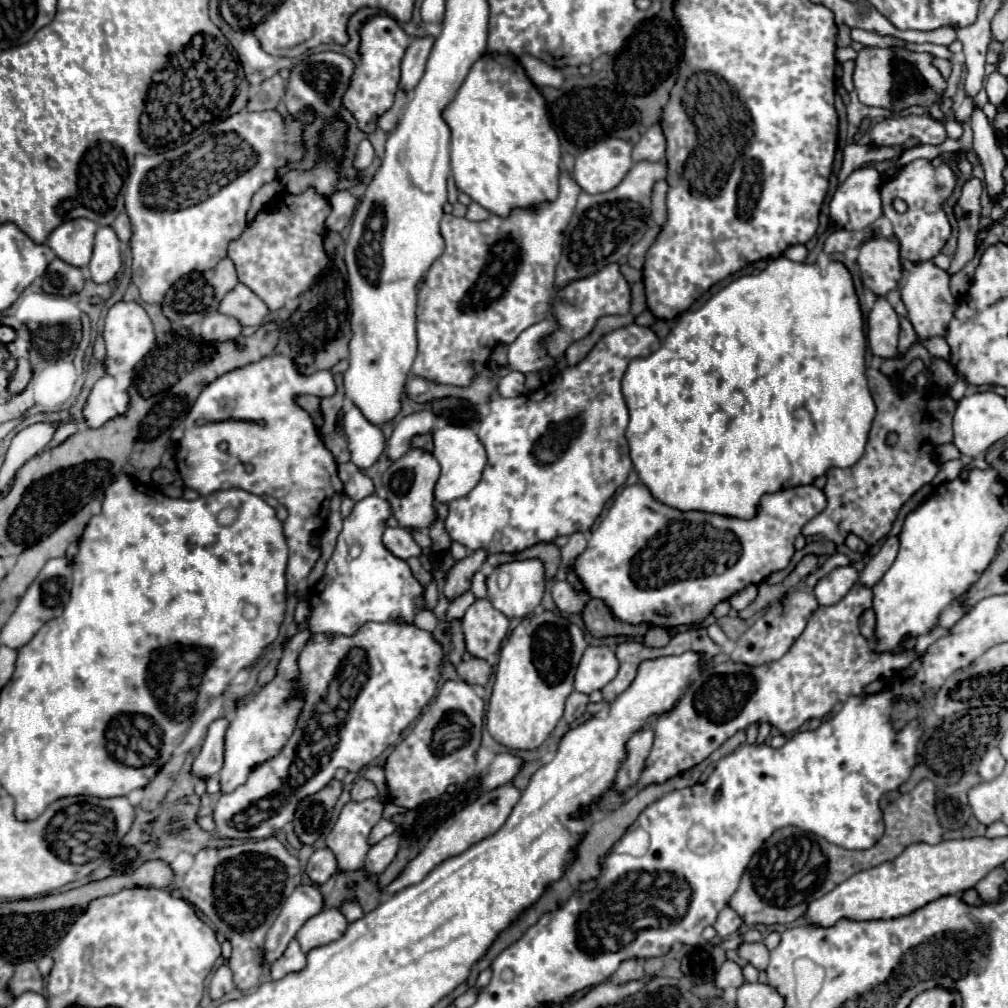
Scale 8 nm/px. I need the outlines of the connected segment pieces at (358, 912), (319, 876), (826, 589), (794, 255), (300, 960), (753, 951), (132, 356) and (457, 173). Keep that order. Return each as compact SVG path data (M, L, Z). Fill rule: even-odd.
M348 901L348 903L344 903L342 905L342 915L352 923L352 921L356 921L356 919L360 919L364 913L362 913L362 907L358 905L358 903L354 903L354 901Z
M324 847L324 849L314 851L312 857L308 859L306 875L310 877L312 883L322 885L322 883L328 881L328 877L330 877L332 873L336 873L336 869L338 869L338 863L336 863L334 853L332 853L328 847Z
M852 565L838 567L816 583L814 595L820 605L834 605L850 591L856 579L858 579L858 571Z
M792 245L792 247L788 247L782 255L784 257L788 257L788 259L792 259L792 261L804 261L806 259L806 247L804 245Z
M292 939L292 943L286 947L286 951L282 953L280 959L276 959L270 969L272 969L272 979L282 979L288 973L294 971L302 971L306 963L306 955L300 951L300 945L296 943L296 939Z
M742 943L736 947L736 953L758 971L764 971L768 967L768 949L764 943Z
M118 301L114 303L104 319L104 345L106 345L106 359L104 359L104 373L116 377L118 373L126 373L134 369L134 365L154 347L154 327L144 311L144 307L136 301Z
M484 53L472 65L456 97L442 111L442 117L452 131L452 177L456 187L470 195L472 201L480 203L490 213L508 215L512 207L534 207L536 203L556 199L560 175L560 141L550 125L542 93L528 79L518 57Z

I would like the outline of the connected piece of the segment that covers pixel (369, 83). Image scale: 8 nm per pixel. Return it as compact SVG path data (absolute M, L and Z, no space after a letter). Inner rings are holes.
M390 15L368 17L360 27L360 59L356 61L352 79L346 93L342 95L342 105L358 121L358 129L364 133L374 133L378 117L388 111L394 103L394 93L400 83L400 61L410 43L410 37L400 29L398 21Z

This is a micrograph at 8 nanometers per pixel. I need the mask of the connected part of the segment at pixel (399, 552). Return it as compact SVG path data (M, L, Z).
M388 527L384 531L384 545L392 555L396 555L398 559L404 559L404 561L410 557L418 557L422 553L422 549L412 539L410 531L404 527L396 527L396 529Z

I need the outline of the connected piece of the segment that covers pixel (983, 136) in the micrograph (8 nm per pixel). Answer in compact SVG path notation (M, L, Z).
M976 105L970 115L970 127L974 131L974 153L980 157L984 173L986 173L986 179L984 179L986 191L990 197L998 197L1000 191L1004 189L1002 169L1006 165L1006 157L1002 149L998 147L998 141L988 117Z

